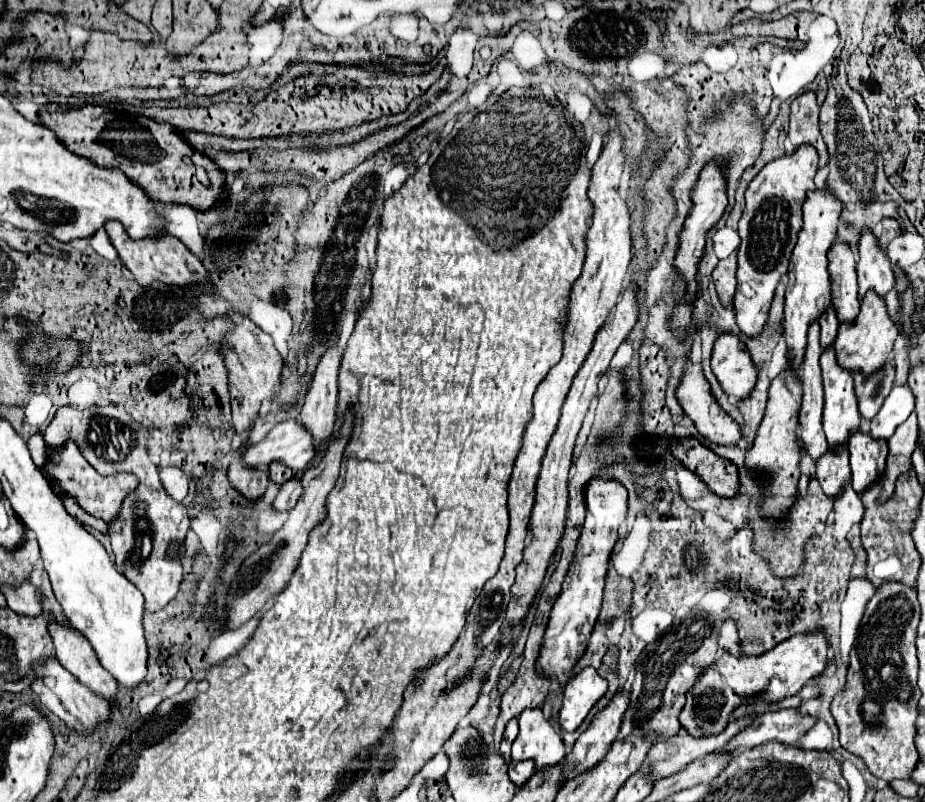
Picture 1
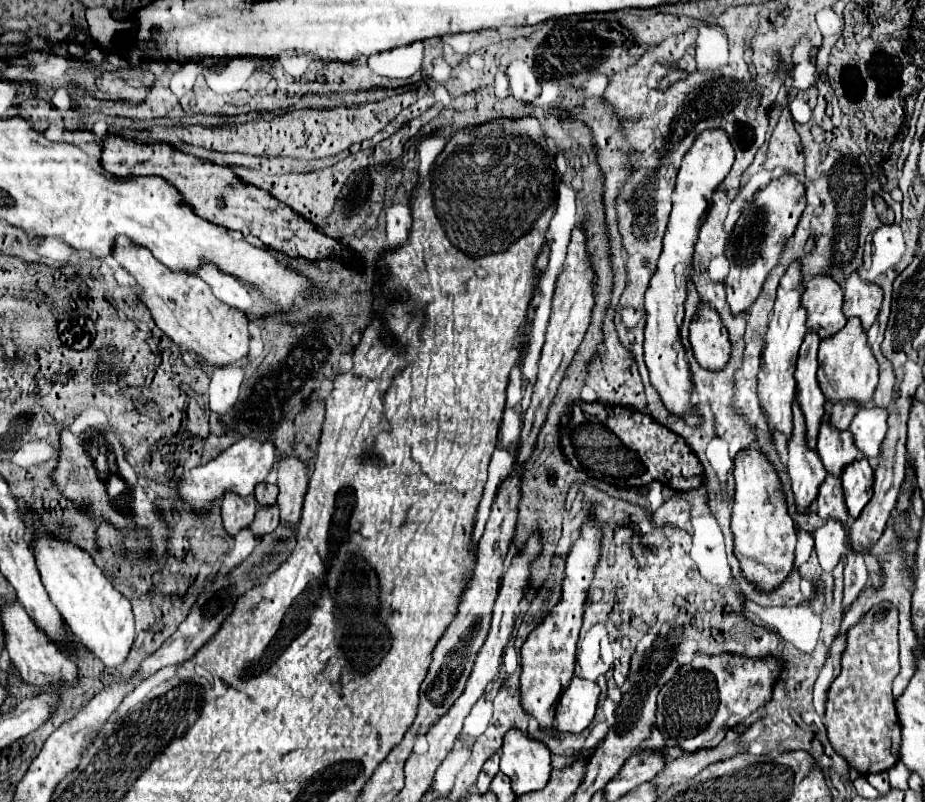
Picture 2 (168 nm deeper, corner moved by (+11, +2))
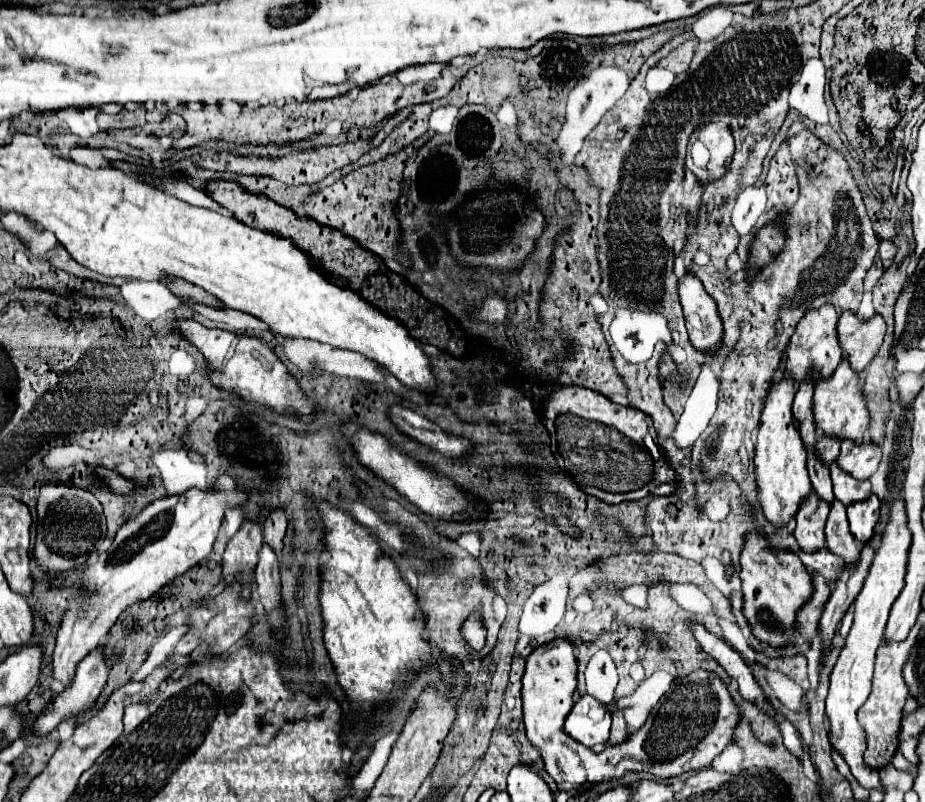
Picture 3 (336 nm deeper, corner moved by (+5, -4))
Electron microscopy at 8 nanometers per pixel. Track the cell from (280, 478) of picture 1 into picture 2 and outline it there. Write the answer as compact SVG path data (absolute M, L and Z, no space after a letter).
M259 483L255 487L255 497L261 505L273 505L277 501L277 485L271 485L271 483Z

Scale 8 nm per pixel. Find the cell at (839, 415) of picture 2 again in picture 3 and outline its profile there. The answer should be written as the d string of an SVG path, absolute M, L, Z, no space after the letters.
M829 437L817 439L817 443L815 443L817 459L821 459L821 463L827 463L827 467L829 467L839 455L839 445L841 445L841 441L837 441L837 439L829 439Z

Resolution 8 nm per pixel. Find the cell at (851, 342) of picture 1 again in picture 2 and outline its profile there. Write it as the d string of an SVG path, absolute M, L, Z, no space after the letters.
M855 317L847 319L847 325L839 333L835 333L835 337L827 337L827 341L821 341L819 345L817 381L825 397L831 401L851 399L863 407L865 401L873 397L877 385L877 367L879 363L867 343L867 331L863 329L863 325L859 325L859 319Z

